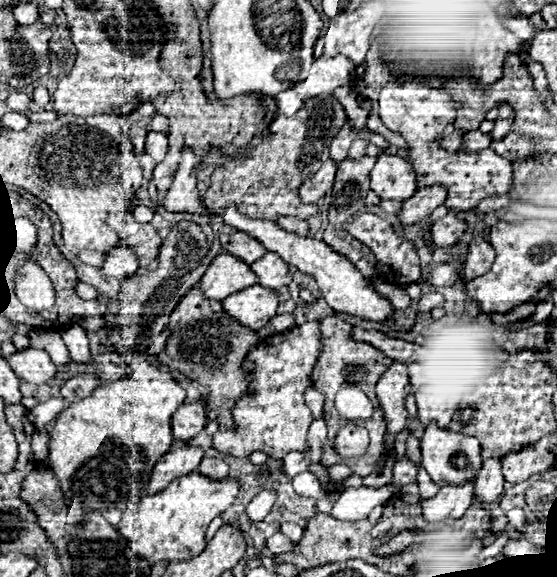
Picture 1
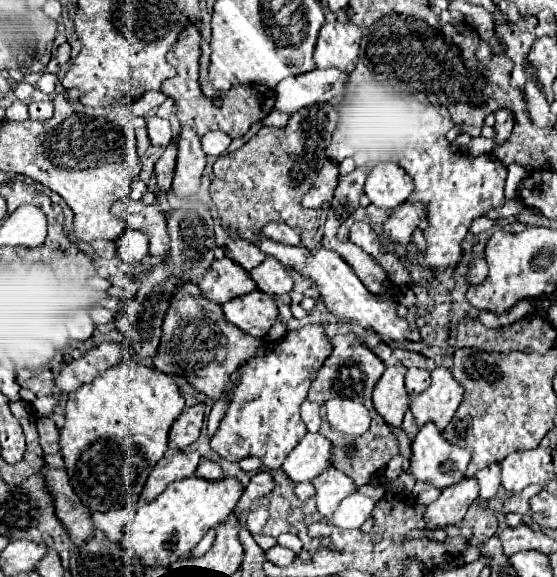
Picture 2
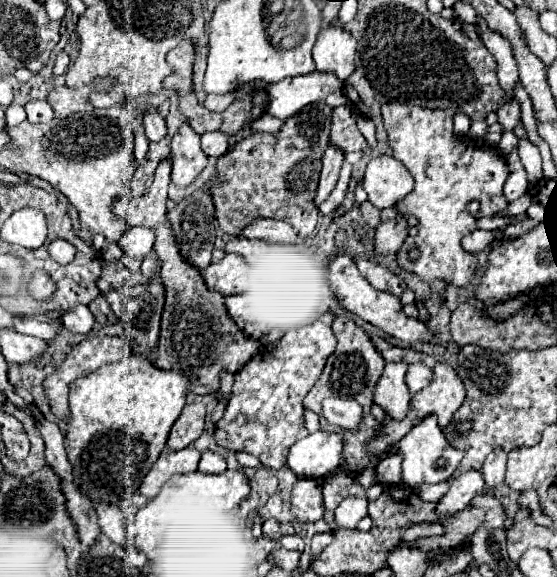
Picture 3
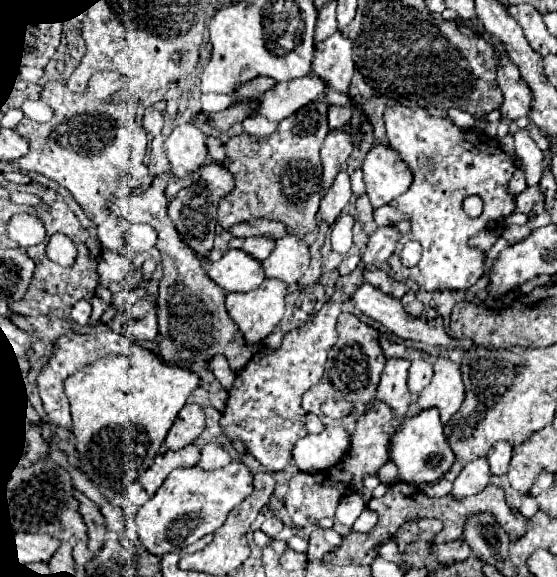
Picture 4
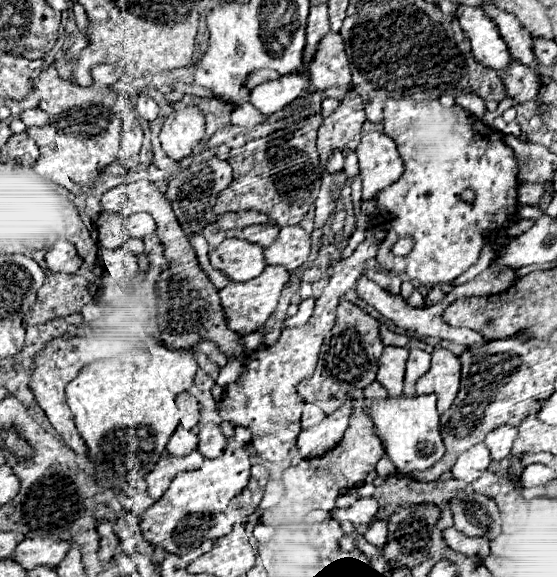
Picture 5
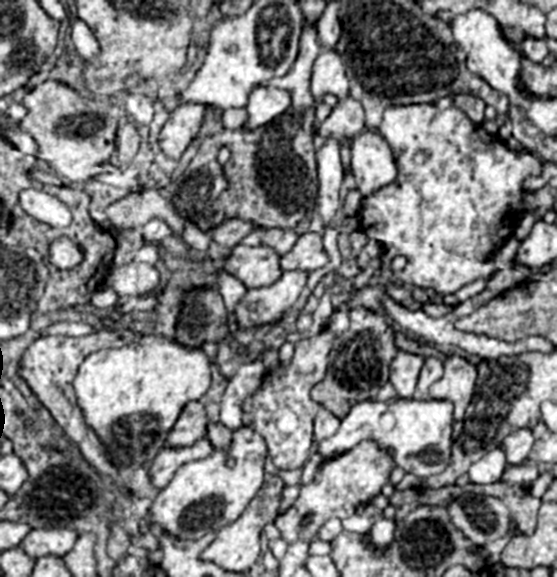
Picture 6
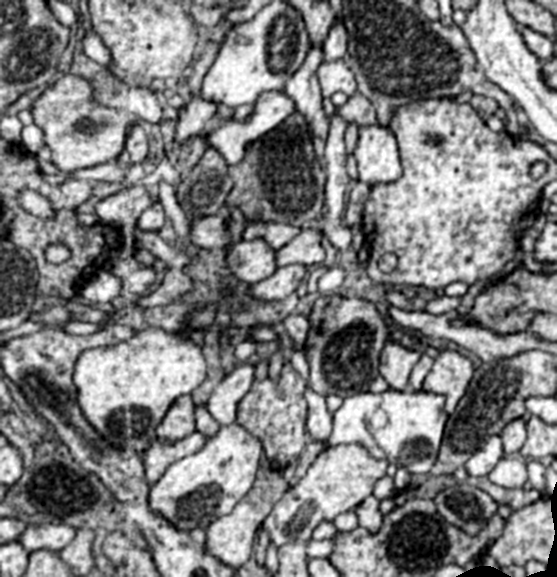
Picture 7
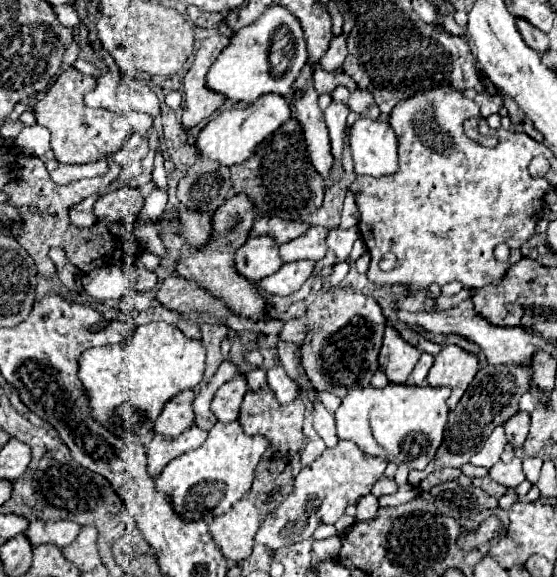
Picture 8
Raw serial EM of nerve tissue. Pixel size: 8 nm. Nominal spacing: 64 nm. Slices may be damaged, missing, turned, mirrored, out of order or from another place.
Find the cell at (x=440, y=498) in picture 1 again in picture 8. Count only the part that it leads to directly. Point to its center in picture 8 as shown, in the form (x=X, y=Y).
(x=490, y=456)

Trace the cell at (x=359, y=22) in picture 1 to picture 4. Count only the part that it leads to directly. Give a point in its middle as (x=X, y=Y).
(x=333, y=64)

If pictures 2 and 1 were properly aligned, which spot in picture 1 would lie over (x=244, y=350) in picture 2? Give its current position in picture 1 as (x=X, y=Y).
(x=248, y=340)

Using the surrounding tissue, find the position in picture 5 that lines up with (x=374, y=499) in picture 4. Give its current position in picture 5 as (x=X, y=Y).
(x=370, y=491)

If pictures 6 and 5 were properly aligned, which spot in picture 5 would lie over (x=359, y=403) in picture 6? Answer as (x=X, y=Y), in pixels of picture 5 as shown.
(x=347, y=393)

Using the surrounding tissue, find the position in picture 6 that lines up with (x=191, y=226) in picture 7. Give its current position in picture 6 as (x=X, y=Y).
(x=199, y=228)

